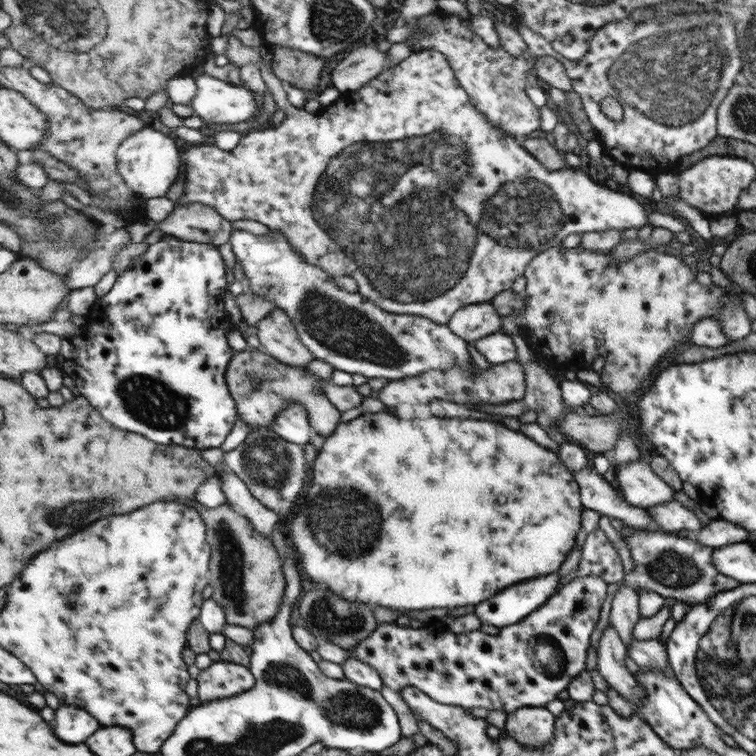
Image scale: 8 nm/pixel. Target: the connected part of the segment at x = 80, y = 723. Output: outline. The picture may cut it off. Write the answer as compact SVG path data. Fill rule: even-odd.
M62 706L58 710L58 718L56 718L56 732L60 734L60 738L64 738L66 742L76 742L82 744L86 742L90 736L94 736L98 730L102 728L102 724L98 722L98 718L84 708L78 706Z

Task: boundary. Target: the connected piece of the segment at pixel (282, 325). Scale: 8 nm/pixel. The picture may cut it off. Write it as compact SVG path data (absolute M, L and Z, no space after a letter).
M275 309L257 322L257 338L260 340L260 351L272 355L284 364L306 368L315 358L311 350L300 342L292 319L286 312Z

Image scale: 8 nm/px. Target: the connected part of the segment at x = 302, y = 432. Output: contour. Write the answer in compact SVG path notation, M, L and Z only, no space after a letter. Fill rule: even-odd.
M290 404L284 408L284 412L276 414L275 420L270 424L274 432L294 444L306 444L312 436L312 427L308 412L302 404Z

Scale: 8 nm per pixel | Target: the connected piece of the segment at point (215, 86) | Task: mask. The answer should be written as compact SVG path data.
M210 72L197 80L198 96L190 104L206 124L238 124L261 111L261 100L248 87L214 78Z

